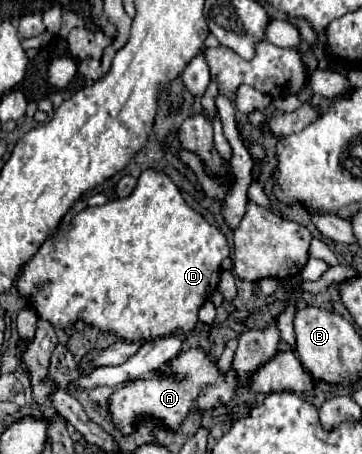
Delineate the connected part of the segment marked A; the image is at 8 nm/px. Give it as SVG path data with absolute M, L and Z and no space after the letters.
M191 348L187 352L181 352L169 362L169 366L171 366L169 376L139 378L119 388L111 396L111 416L113 416L113 422L123 430L123 434L133 432L135 420L139 416L153 416L159 422L163 422L167 428L175 430L193 408L205 410L205 408L217 408L225 402L231 402L235 396L235 390L239 388L235 370L223 376L217 370L215 362L209 360L201 348Z

